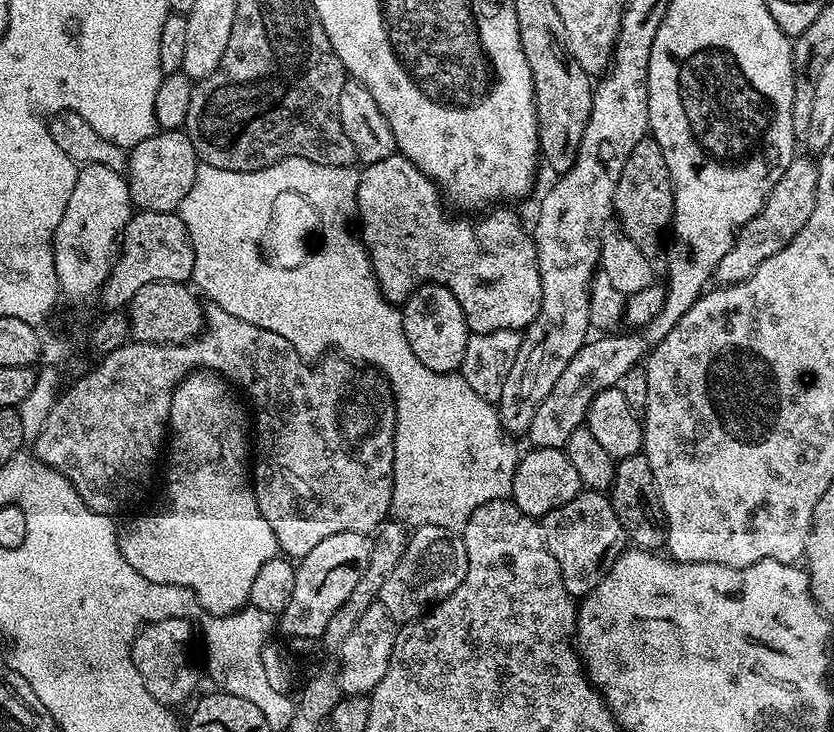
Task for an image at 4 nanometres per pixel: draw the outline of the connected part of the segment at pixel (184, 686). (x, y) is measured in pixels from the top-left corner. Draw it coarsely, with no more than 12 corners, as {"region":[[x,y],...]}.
{"region":[[188,620],[137,631],[132,664],[148,693],[182,703],[200,680]]}

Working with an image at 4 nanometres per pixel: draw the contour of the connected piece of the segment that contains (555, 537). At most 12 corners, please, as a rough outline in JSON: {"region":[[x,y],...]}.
{"region":[[604,492],[539,517],[573,598],[593,592],[626,548]]}

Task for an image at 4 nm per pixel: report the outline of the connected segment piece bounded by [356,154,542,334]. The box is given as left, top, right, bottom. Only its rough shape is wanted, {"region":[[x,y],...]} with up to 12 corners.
{"region":[[393,154],[356,210],[380,295],[449,288],[469,333],[527,329],[542,306],[531,231],[496,210],[448,220]]}

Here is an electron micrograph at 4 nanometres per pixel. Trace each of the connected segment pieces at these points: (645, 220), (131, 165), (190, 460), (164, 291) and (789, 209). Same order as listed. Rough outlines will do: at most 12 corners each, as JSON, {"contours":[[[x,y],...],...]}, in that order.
{"contours":[[[656,140],[630,150],[612,207],[630,242],[656,258],[674,215]],[[157,130],[128,152],[141,212],[176,212],[198,157],[187,131]],[[190,374],[170,413],[168,509],[120,553],[220,618],[278,555],[244,412]],[[150,282],[126,305],[138,344],[183,344],[204,325],[187,283]],[[793,158],[760,213],[716,266],[717,285],[750,278],[806,226],[818,174]]]}

